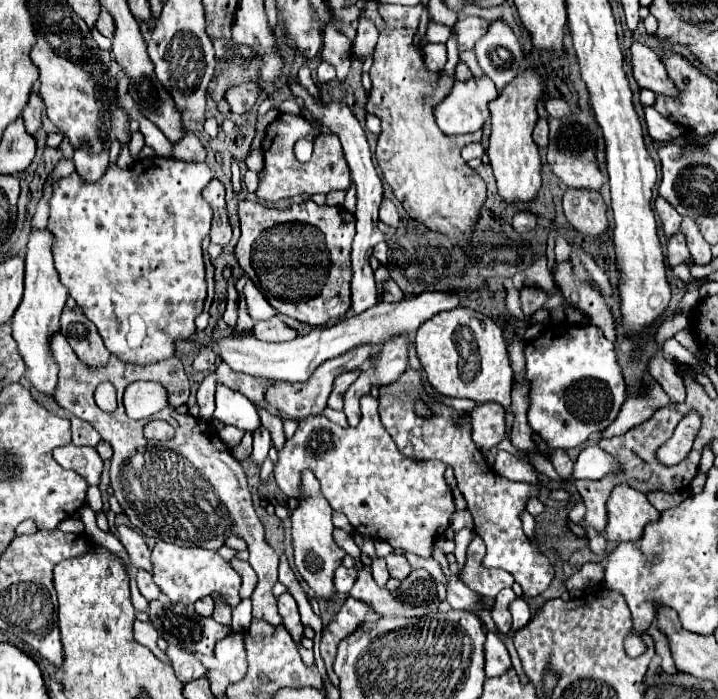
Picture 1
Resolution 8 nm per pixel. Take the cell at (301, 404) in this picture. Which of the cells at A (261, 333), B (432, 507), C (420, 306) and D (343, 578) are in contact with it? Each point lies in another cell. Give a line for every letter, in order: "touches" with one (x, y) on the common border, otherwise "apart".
A: apart
B: touches (310, 416)
C: touches (322, 363)
D: apart

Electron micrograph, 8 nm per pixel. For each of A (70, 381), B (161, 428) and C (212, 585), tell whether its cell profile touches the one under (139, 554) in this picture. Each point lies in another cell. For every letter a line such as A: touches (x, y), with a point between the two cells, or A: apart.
A: touches (138, 531)
B: apart
C: touches (150, 560)

